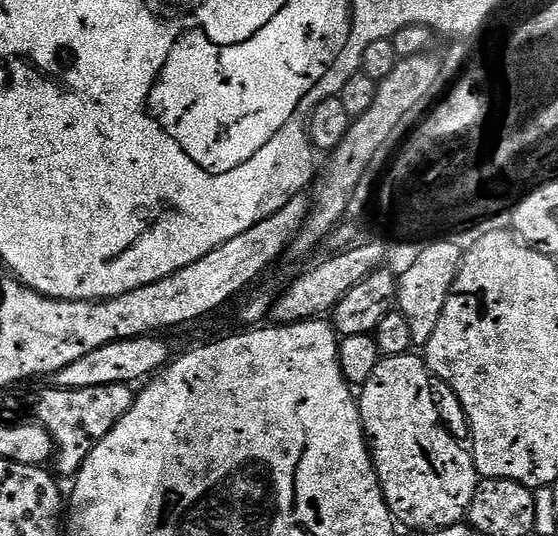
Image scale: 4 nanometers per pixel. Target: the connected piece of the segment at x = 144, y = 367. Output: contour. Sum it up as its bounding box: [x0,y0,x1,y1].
[53,336,172,389]

